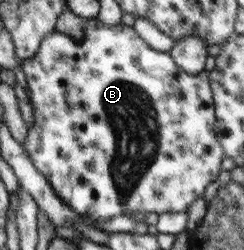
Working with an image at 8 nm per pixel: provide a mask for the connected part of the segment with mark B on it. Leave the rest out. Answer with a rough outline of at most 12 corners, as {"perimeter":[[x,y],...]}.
{"perimeter":[[131,26],[20,66],[24,145],[101,230],[221,173],[209,72]]}

